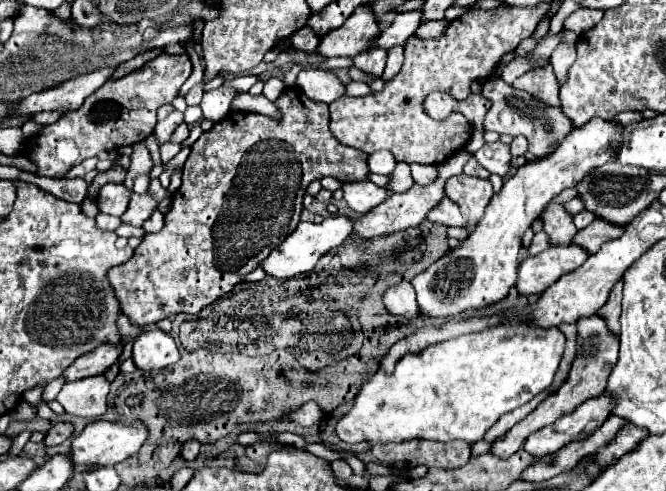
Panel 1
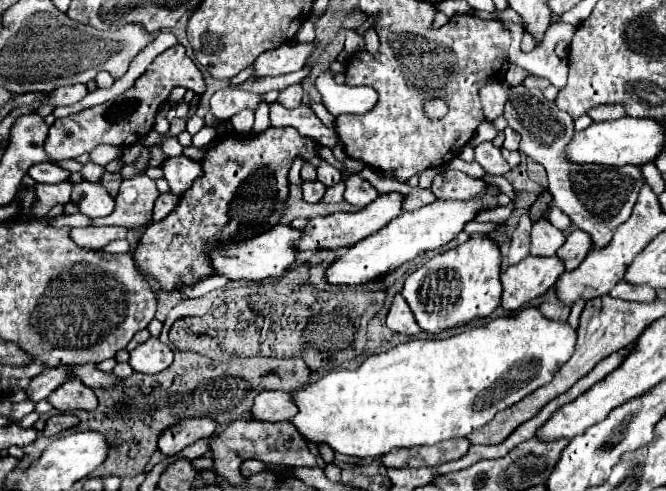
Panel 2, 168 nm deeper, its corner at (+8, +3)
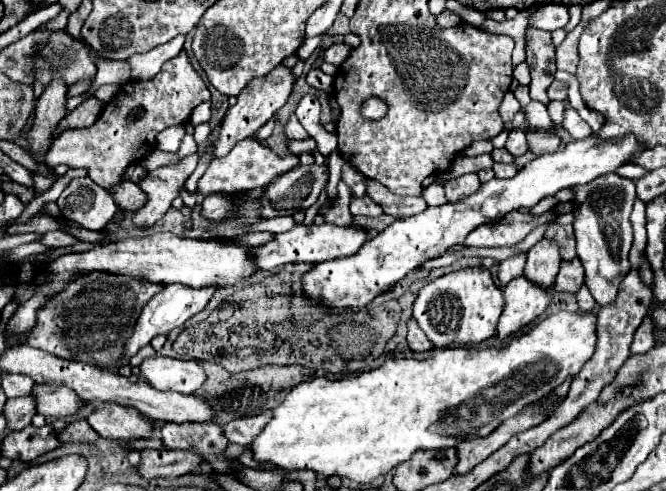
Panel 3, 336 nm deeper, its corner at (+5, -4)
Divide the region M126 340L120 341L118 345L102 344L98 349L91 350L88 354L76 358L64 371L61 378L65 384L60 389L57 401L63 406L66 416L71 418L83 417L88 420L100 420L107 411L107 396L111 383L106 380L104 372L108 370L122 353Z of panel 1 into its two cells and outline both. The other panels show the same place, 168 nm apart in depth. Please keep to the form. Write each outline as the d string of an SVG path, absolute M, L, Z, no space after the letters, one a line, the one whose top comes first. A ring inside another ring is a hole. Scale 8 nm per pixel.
M126 340L120 341L118 345L102 344L98 346L98 349L76 358L70 366L62 371L61 378L65 383L69 383L104 373L119 360L125 343Z
M104 373L65 383L57 401L63 406L66 416L100 420L107 411L107 396L111 383Z

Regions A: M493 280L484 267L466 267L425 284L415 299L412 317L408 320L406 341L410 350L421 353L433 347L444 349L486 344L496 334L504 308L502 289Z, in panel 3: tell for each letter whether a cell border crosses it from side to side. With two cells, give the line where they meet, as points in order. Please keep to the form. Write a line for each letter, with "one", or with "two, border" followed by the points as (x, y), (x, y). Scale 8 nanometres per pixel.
A: two, border (413, 317), (416, 324), (434, 346)

